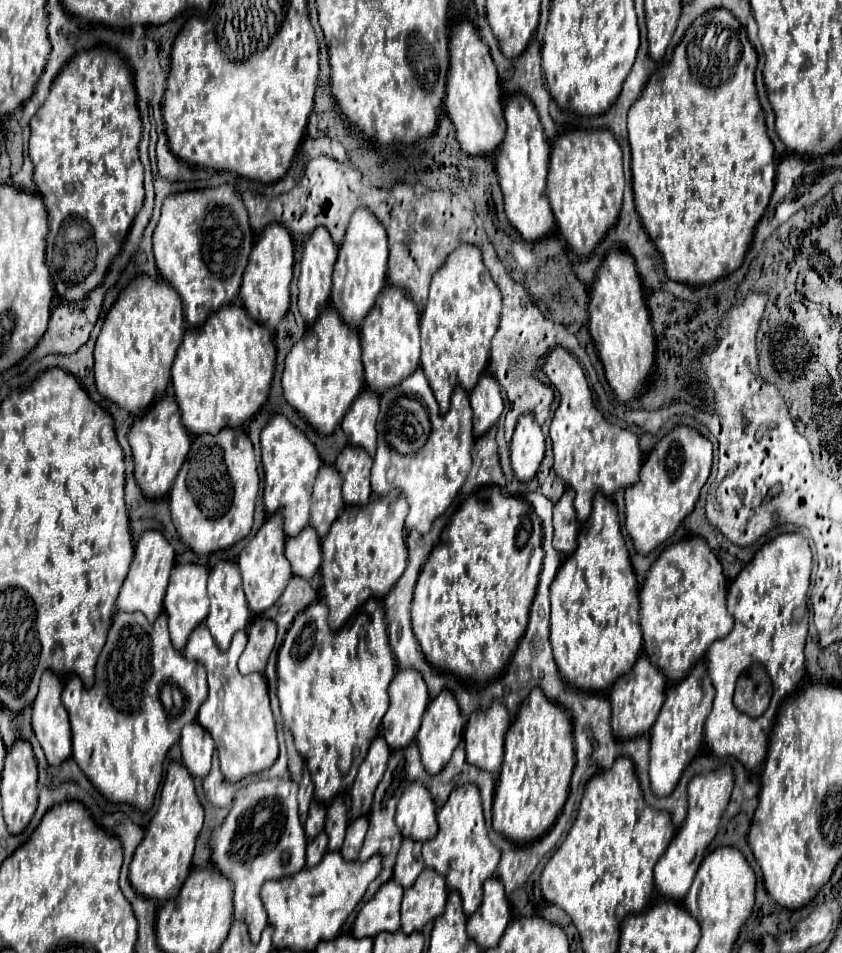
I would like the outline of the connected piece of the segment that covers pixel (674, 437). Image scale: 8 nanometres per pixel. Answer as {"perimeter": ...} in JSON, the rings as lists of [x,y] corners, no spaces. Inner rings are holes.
{"perimeter":[[[686,424],[672,428],[654,446],[640,470],[640,480],[626,488],[626,530],[640,554],[652,552],[674,534],[678,524],[692,512],[702,486],[712,470],[712,444]]]}

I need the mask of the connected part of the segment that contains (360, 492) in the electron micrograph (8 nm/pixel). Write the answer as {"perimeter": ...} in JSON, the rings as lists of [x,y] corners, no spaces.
{"perimeter":[[[346,446],[336,458],[336,468],[344,478],[344,502],[352,506],[368,504],[370,500],[370,466],[372,458],[360,446]]]}

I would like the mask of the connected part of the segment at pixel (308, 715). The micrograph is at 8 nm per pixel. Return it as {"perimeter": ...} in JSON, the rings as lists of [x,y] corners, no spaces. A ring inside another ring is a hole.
{"perimeter":[[[372,598],[372,612],[364,608],[364,614],[358,614],[350,628],[334,632],[328,626],[326,602],[312,602],[294,618],[292,626],[288,628],[286,638],[278,650],[276,674],[282,720],[290,728],[294,744],[310,770],[316,802],[328,804],[334,796],[350,790],[358,766],[366,758],[372,738],[378,736],[382,716],[388,710],[388,684],[396,674],[396,662],[394,654],[390,654],[390,642],[386,642],[386,620],[382,604]]]}

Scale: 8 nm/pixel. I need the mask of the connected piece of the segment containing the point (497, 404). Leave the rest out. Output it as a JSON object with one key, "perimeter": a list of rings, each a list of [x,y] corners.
{"perimeter":[[[484,374],[478,380],[478,384],[470,390],[470,404],[474,410],[474,434],[480,436],[498,422],[504,410],[500,386],[494,376]]]}

